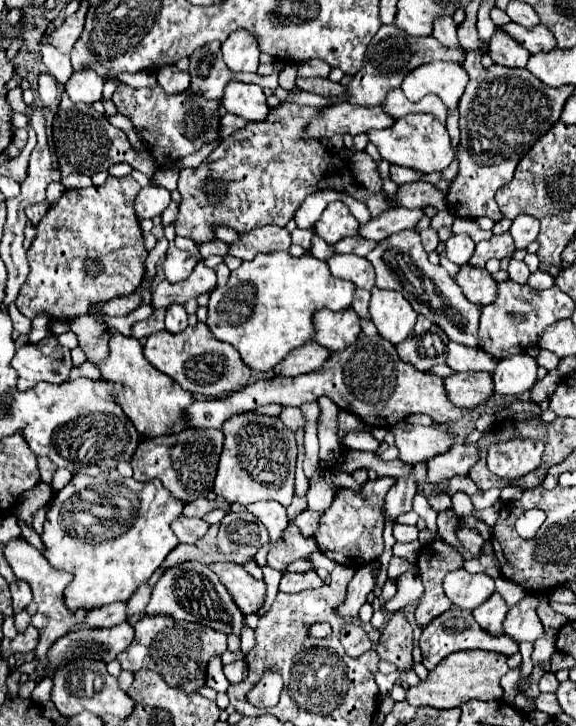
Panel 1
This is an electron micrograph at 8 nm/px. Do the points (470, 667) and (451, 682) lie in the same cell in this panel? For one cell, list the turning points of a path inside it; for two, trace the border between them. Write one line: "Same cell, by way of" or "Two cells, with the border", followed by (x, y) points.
Same cell, by way of (459, 675)

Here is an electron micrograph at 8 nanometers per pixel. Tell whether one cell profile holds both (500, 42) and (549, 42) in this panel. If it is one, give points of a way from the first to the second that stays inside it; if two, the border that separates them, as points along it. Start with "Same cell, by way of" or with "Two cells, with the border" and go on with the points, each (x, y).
Two cells, with the border (499, 28), (501, 29), (501, 31), (507, 32), (507, 35), (510, 35), (513, 39), (516, 39), (517, 43), (520, 43), (530, 53)

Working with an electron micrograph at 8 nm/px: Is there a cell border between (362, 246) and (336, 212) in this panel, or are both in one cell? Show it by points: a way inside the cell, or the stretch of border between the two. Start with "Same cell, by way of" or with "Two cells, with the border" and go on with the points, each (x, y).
Two cells, with the border (333, 246), (336, 245), (341, 239), (345, 239), (345, 237), (359, 236)

